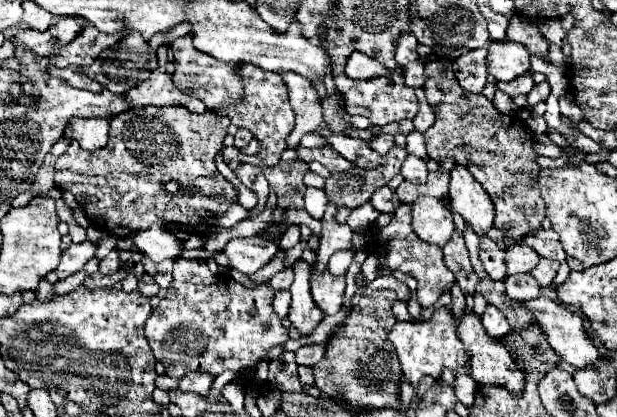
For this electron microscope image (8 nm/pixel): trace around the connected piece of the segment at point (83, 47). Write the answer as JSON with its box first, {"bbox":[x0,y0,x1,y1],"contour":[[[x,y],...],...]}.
{"bbox":[53,24,123,68],"contour":[[[87,24],[73,42],[63,46],[63,52],[59,52],[59,56],[55,56],[53,64],[57,68],[65,68],[69,64],[91,66],[91,62],[99,56],[99,52],[103,52],[103,48],[109,48],[111,44],[115,44],[117,38],[123,38],[123,32],[103,34],[95,26]]]}

